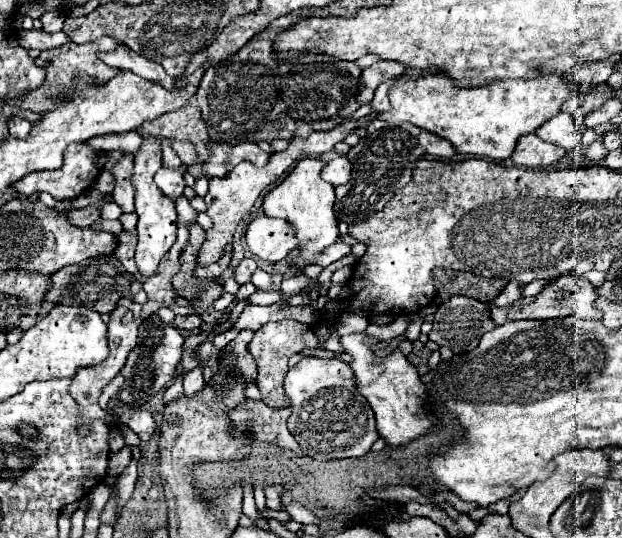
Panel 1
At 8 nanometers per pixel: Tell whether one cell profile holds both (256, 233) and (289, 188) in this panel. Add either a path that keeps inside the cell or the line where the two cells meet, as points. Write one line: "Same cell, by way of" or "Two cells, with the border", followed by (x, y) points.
Two cells, with the border (264, 215), (283, 219), (293, 226), (297, 237), (297, 247), (295, 249)

